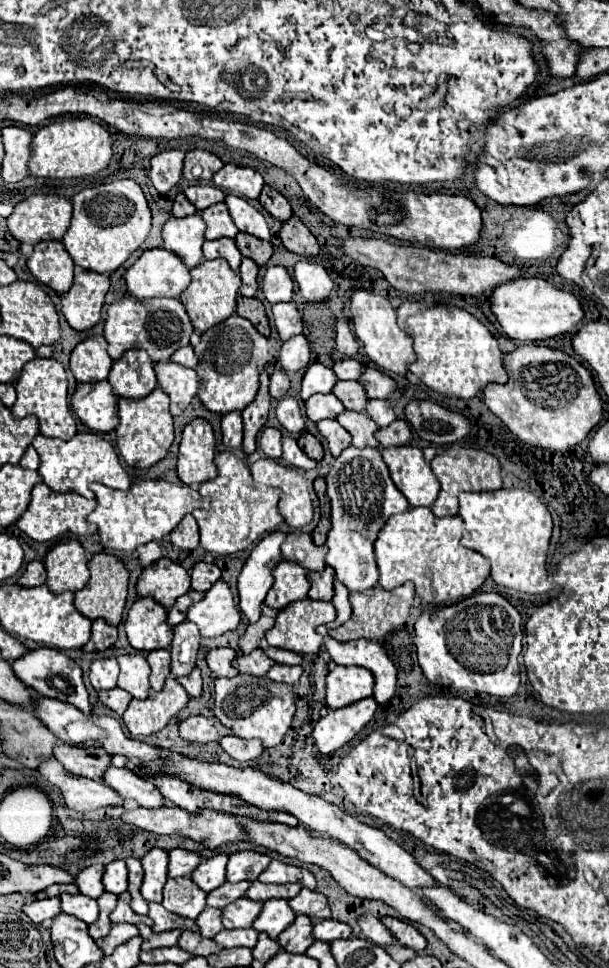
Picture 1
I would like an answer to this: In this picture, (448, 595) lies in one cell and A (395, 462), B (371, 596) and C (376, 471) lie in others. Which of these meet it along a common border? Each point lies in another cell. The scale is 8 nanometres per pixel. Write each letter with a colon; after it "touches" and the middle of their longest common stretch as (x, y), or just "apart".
A: touches (419, 506)
B: touches (391, 589)
C: touches (375, 541)

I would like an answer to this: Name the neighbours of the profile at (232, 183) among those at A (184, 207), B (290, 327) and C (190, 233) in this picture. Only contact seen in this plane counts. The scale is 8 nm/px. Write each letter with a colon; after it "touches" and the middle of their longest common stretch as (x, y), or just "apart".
A: apart
B: apart
C: apart

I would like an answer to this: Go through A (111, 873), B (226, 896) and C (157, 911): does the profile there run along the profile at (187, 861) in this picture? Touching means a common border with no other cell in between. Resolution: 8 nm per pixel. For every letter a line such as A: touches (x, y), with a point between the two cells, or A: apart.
A: apart
B: apart
C: apart

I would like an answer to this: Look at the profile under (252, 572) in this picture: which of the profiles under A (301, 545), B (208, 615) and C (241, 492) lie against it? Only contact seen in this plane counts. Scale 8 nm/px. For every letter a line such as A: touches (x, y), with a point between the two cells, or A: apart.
A: touches (281, 545)
B: touches (238, 608)
C: touches (261, 538)

